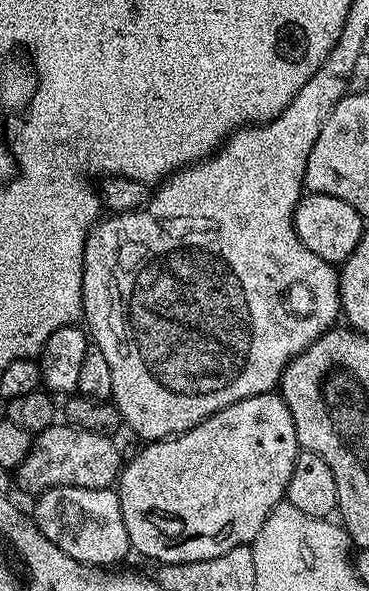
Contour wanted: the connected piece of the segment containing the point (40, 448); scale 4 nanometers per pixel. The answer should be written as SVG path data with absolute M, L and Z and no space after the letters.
M55 424L33 435L28 456L24 456L24 464L17 468L16 486L31 496L57 486L104 490L117 483L123 465L124 457L116 450L111 435Z

